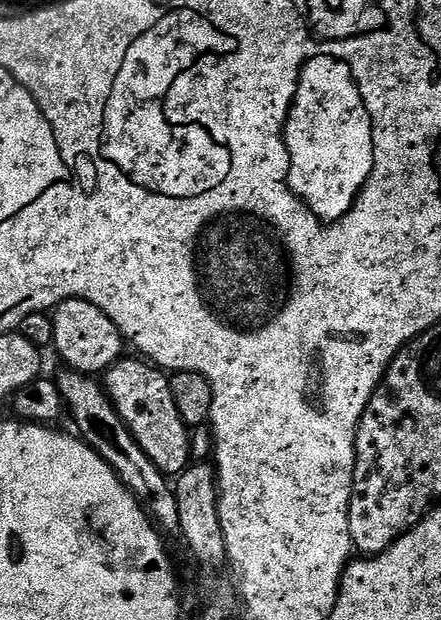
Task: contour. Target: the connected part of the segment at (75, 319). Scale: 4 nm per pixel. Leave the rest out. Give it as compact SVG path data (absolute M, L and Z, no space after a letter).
M66 299L56 304L51 316L54 325L54 351L68 362L65 364L71 370L96 377L119 363L125 354L126 341L121 337L114 321L110 321L110 317L102 313L102 309L90 305L90 301Z

